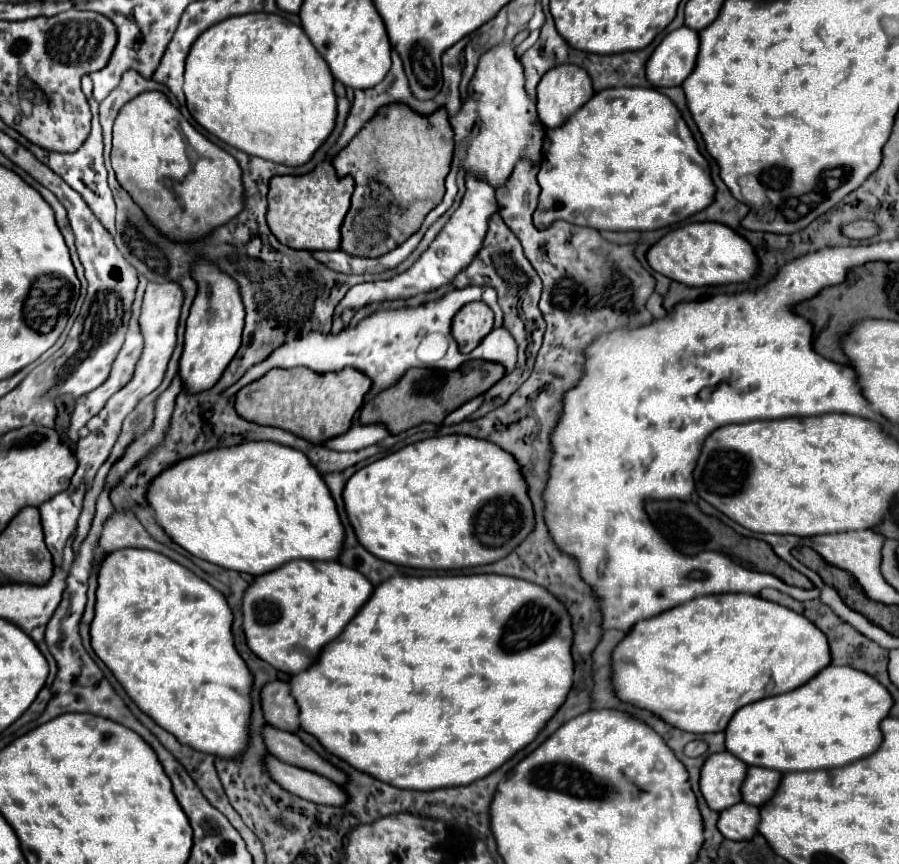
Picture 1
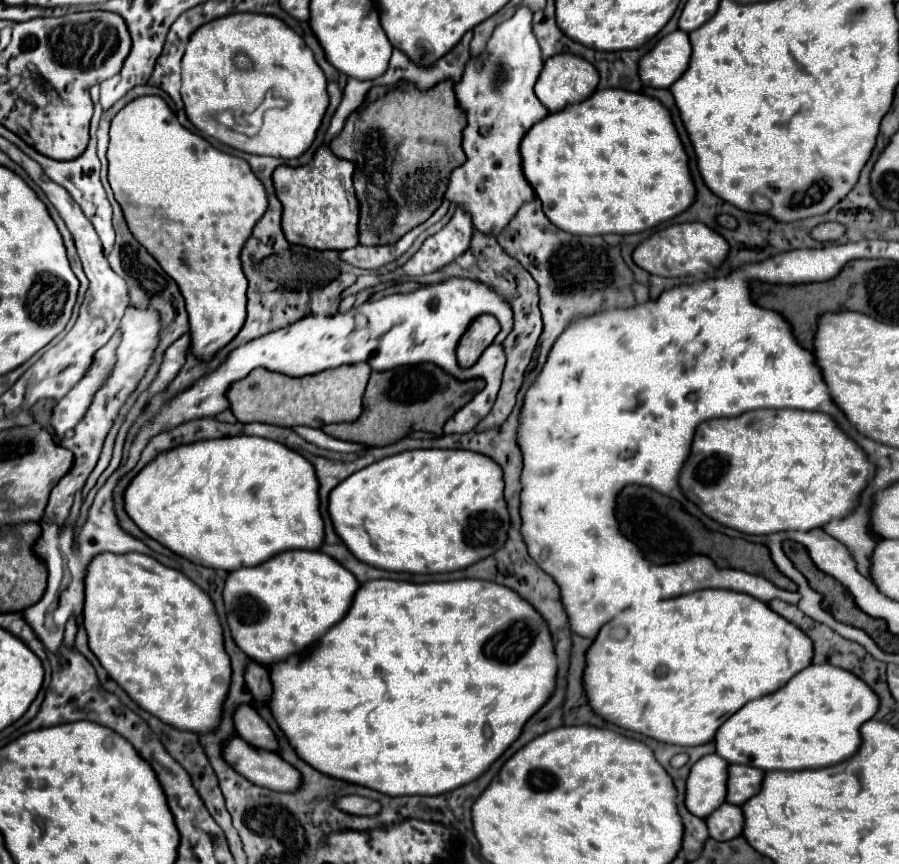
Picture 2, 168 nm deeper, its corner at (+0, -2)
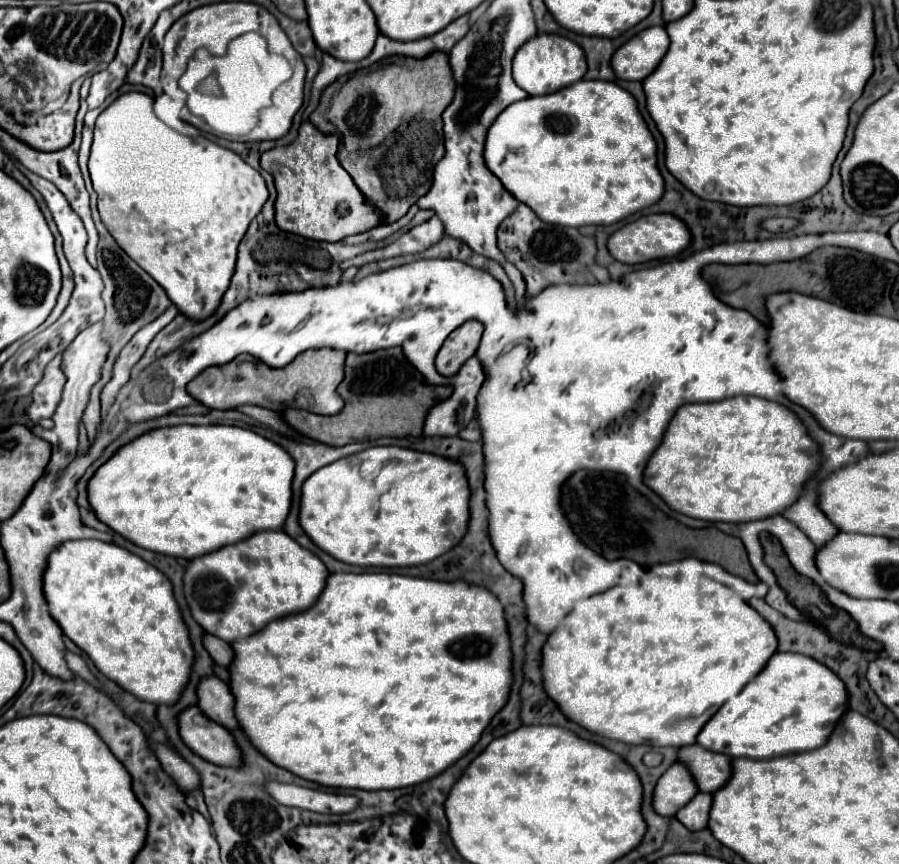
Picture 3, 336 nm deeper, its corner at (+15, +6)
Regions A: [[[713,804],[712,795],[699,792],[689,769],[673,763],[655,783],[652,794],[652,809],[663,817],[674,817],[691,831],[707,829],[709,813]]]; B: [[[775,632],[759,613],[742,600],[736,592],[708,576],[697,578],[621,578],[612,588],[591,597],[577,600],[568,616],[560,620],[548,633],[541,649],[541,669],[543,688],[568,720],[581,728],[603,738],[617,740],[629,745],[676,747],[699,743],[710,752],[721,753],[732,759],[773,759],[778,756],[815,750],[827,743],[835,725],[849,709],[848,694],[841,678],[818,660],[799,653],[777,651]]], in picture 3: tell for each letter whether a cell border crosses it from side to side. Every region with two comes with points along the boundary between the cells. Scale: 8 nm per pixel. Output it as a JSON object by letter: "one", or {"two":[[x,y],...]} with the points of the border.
{"A":{"two":[[698,791],[674,814],[674,817]]},"B":{"two":[[776,650],[762,668],[737,693],[729,697],[702,726],[696,736],[696,742]]}}

